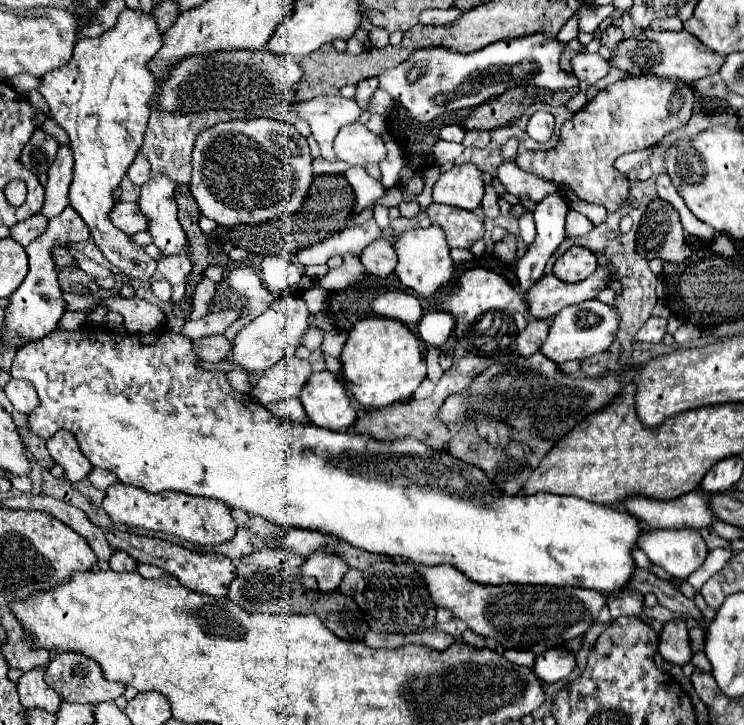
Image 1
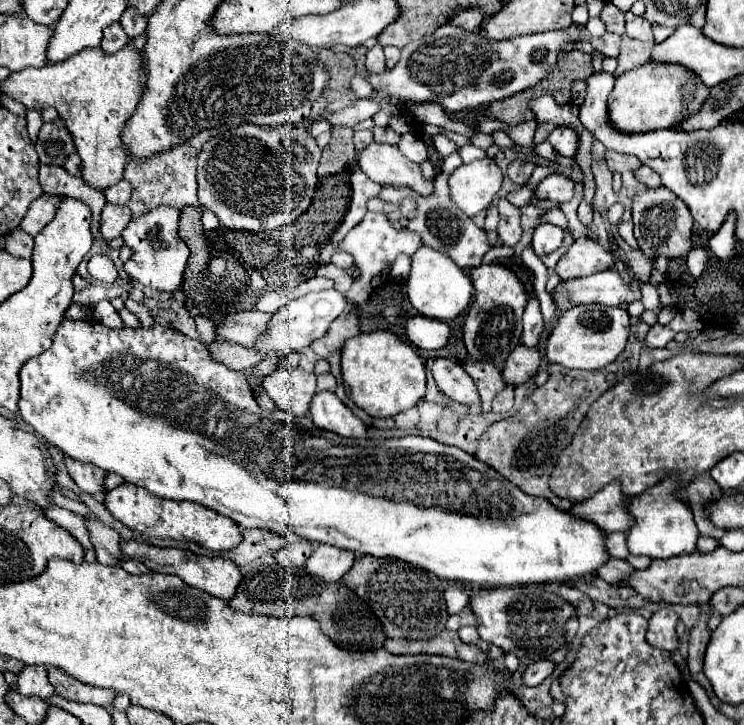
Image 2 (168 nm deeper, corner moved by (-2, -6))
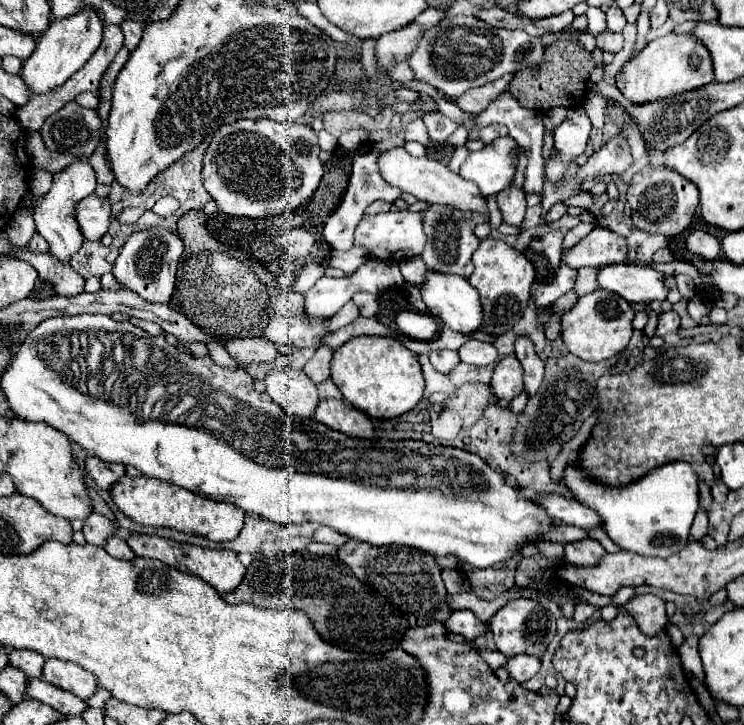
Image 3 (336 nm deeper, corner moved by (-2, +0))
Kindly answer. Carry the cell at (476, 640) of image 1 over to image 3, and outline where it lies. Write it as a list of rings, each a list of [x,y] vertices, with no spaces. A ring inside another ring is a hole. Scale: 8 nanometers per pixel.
[[[452,610],[452,616],[444,620],[444,626],[466,640],[476,640],[484,634],[484,624],[474,616],[472,610]]]

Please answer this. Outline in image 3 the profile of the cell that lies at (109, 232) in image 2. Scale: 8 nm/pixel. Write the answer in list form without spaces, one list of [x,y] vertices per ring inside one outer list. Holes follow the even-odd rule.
[[[96,194],[76,202],[76,222],[86,240],[100,240],[110,226],[110,202]]]

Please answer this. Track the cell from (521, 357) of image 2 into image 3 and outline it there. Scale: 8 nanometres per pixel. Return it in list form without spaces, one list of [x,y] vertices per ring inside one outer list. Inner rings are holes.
[[[506,356],[496,364],[492,374],[492,394],[500,400],[510,404],[524,390],[522,384],[522,366],[516,356]]]

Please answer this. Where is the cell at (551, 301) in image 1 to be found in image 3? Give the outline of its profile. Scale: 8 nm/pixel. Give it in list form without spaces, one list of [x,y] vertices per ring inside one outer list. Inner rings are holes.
[[[610,264],[600,268],[598,286],[620,294],[630,304],[652,300],[662,302],[670,292],[664,278],[666,274],[654,268],[644,268],[638,264]]]

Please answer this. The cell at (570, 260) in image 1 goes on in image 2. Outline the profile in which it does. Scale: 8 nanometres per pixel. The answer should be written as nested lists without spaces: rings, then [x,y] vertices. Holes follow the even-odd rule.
[[[578,238],[556,264],[556,274],[562,280],[590,276],[612,268],[614,256],[590,238]]]

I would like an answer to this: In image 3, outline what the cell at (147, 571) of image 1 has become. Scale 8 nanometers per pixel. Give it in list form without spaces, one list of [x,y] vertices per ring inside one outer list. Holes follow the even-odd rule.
[[[110,536],[110,538],[106,540],[104,550],[106,550],[110,556],[120,558],[120,560],[132,560],[132,558],[134,558],[134,552],[130,550],[130,546],[128,546],[124,540],[116,538],[116,536]]]

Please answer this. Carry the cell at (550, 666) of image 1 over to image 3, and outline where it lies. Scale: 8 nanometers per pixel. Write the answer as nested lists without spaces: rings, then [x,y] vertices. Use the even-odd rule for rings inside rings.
[[[520,654],[520,656],[512,656],[512,658],[504,664],[504,668],[508,670],[508,674],[510,674],[512,680],[516,680],[516,682],[522,684],[522,682],[526,682],[526,680],[530,680],[532,676],[538,674],[538,670],[540,670],[540,660],[538,660],[536,656]]]

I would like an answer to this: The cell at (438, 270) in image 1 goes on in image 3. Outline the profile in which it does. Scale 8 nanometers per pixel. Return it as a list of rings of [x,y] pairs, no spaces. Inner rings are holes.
[[[428,272],[426,282],[420,286],[422,298],[430,310],[430,314],[450,326],[452,330],[460,334],[474,334],[480,330],[480,316],[482,316],[482,304],[476,288],[468,284],[466,278],[462,276],[450,276],[450,274],[438,274],[438,272]]]

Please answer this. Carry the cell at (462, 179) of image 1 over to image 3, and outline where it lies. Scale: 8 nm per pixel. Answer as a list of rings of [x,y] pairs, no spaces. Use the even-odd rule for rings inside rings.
[[[510,136],[496,138],[482,150],[470,152],[460,168],[460,176],[476,182],[482,196],[494,196],[514,180],[516,164],[512,164],[512,152],[518,152],[516,140]]]

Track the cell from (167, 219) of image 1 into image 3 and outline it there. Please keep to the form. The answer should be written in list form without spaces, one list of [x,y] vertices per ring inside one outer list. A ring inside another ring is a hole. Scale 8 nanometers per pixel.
[[[150,228],[144,232],[136,232],[128,238],[128,244],[120,250],[112,274],[118,284],[126,290],[136,292],[142,300],[150,304],[166,304],[172,296],[176,282],[176,264],[184,252],[184,244],[178,234],[164,232],[160,228]]]

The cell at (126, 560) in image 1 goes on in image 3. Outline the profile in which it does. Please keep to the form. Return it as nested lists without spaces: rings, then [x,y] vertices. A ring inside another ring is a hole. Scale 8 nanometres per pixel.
[[[96,512],[84,522],[84,528],[82,528],[82,534],[86,538],[88,544],[94,544],[94,546],[104,546],[106,538],[112,536],[116,532],[118,524],[110,522],[108,518],[104,516],[96,516]]]

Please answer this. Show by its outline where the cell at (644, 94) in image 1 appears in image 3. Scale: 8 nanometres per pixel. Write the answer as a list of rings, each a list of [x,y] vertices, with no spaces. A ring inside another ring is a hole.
[[[670,32],[662,38],[648,42],[638,56],[626,62],[622,72],[618,74],[616,86],[624,94],[624,98],[644,104],[658,98],[682,94],[686,90],[694,90],[710,82],[714,82],[712,56],[708,56],[708,50],[704,48],[704,44],[700,44],[692,34]]]

